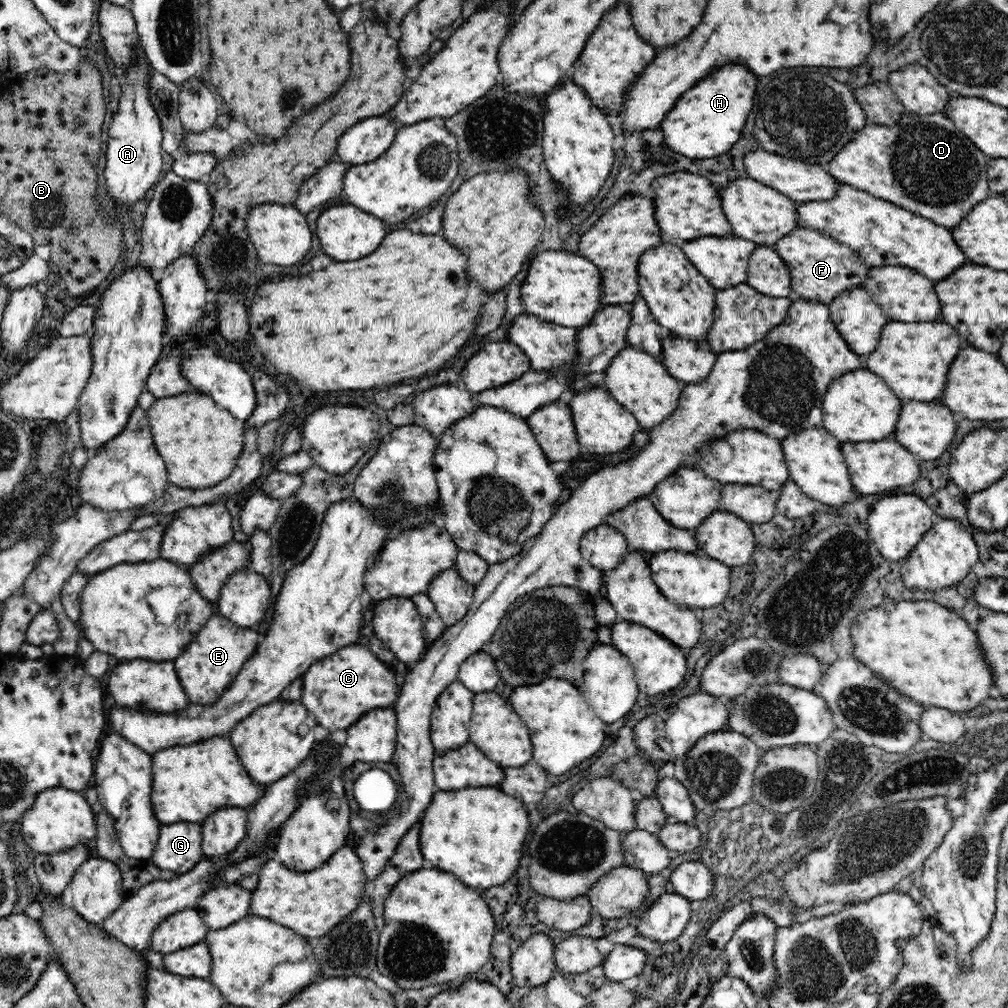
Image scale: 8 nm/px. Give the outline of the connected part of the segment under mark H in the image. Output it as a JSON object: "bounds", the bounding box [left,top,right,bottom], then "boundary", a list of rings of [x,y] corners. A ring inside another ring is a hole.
{"bounds":[660,66,756,158],"boundary":[[[728,66],[720,74],[712,74],[704,82],[692,86],[684,92],[680,102],[668,112],[666,120],[660,124],[665,146],[678,155],[688,158],[712,158],[730,150],[740,138],[748,114],[754,116],[754,96],[756,96],[756,76],[740,66]]]}

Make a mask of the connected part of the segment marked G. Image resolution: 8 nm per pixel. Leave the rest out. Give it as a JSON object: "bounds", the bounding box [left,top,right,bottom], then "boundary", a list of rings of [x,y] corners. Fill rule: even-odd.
{"bounds":[151,822,205,875],"boundary":[[[176,822],[170,826],[162,826],[159,837],[157,838],[156,848],[153,850],[151,859],[154,865],[162,870],[171,870],[178,875],[190,870],[201,859],[205,858],[202,848],[202,829],[198,822]]]}

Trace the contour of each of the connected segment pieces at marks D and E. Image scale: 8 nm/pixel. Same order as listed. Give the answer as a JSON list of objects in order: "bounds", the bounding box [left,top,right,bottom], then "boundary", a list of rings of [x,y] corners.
[{"bounds":[828,111,989,229],"boundary":[[[943,111],[936,114],[916,114],[904,112],[894,125],[868,123],[846,142],[840,152],[832,158],[828,173],[838,183],[863,190],[873,197],[893,202],[916,215],[935,222],[938,226],[951,229],[972,211],[976,203],[988,198],[989,190],[986,156]]]},{"bounds":[174,615,260,702],"boundary":[[[212,615],[204,628],[198,632],[194,642],[186,646],[186,650],[174,660],[178,678],[182,682],[184,692],[190,702],[212,702],[212,698],[220,698],[220,690],[226,690],[232,678],[236,678],[236,670],[248,662],[248,658],[257,650],[260,634],[255,628],[239,627],[226,617]]]}]

